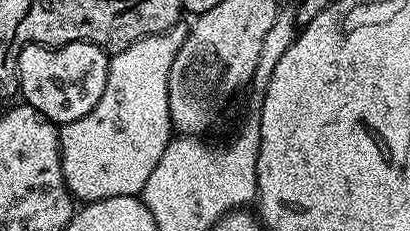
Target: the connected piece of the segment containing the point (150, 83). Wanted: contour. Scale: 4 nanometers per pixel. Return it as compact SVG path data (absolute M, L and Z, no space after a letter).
M180 21L167 31L146 35L123 51L110 56L109 77L101 101L93 105L85 117L59 127L59 156L67 190L84 204L96 203L109 197L138 196L149 181L149 173L161 161L161 153L171 144L173 124L169 113L169 69L187 36L188 24Z

